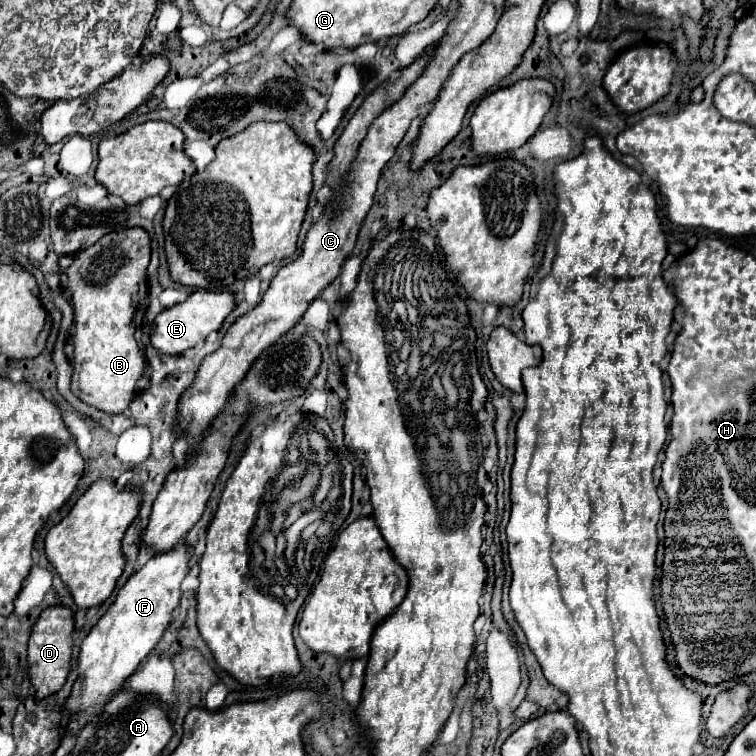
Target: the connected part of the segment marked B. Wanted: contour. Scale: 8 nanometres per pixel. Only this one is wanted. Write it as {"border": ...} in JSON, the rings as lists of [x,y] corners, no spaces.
{"border":[[[130,228],[126,232],[112,232],[102,236],[98,244],[84,248],[76,254],[72,266],[64,270],[66,288],[72,292],[74,308],[74,374],[72,374],[72,392],[84,404],[98,408],[102,412],[124,412],[134,398],[136,382],[144,370],[144,358],[140,356],[138,342],[134,340],[134,304],[132,298],[138,294],[138,284],[146,276],[150,262],[150,238],[142,228]]]}

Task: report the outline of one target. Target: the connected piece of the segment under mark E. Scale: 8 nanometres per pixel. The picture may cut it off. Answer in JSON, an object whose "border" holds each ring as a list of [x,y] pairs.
{"border":[[[196,290],[184,302],[166,308],[154,318],[154,330],[150,336],[150,344],[158,350],[158,354],[182,354],[188,348],[204,342],[210,332],[220,330],[224,318],[234,308],[234,294],[230,292],[212,292],[212,290]]]}

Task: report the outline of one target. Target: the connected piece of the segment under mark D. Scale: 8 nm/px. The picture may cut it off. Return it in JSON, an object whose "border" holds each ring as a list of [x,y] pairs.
{"border":[[[64,606],[46,608],[36,620],[30,634],[30,642],[28,642],[28,676],[30,676],[30,684],[36,690],[38,700],[44,700],[56,694],[64,686],[68,670],[70,670],[72,632],[74,632],[72,612]]]}

